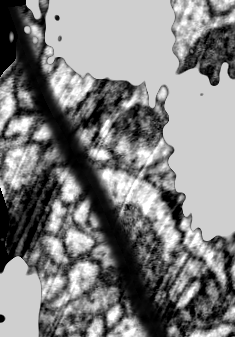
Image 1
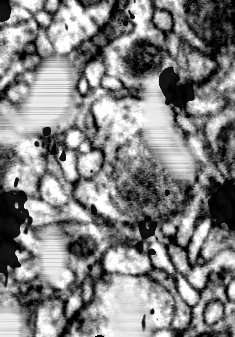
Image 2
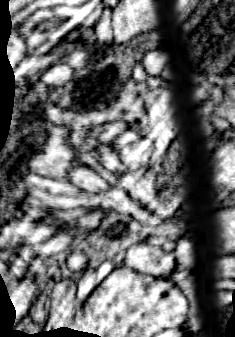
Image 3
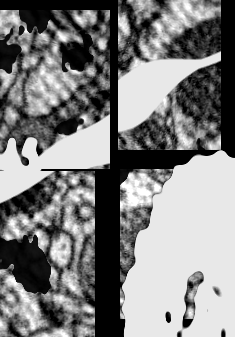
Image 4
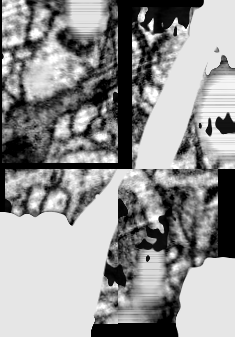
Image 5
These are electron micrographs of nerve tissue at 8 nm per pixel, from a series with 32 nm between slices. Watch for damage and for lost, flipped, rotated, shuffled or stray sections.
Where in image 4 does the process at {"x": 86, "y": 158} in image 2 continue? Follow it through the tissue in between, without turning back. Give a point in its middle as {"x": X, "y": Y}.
{"x": 61, "y": 250}

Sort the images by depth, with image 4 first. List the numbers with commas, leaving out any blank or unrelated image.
4, 5, 1, 3, 2

